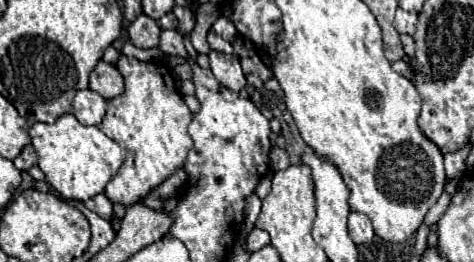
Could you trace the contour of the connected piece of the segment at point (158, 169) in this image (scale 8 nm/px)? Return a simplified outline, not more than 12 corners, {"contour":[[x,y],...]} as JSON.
{"contour":[[120,56],[124,94],[100,130],[146,124],[108,198],[130,206],[192,148],[192,112],[162,62]]}

